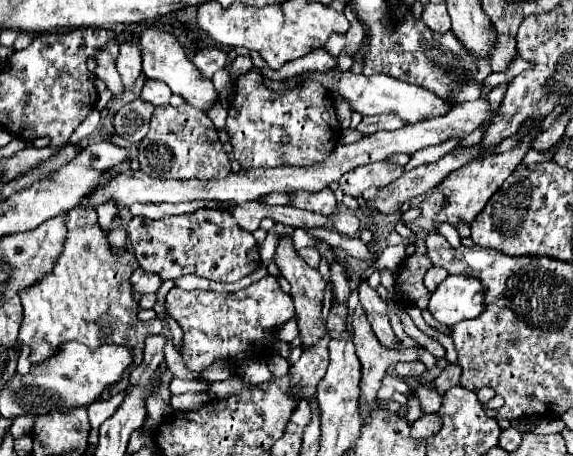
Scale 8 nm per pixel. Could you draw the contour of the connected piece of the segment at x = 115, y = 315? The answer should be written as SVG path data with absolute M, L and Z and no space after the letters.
M74 207L68 211L68 239L64 251L56 261L52 273L20 293L24 305L24 319L18 333L18 343L28 345L30 361L34 365L48 361L58 353L58 347L66 341L80 341L90 349L98 349L104 343L126 345L132 351L132 363L124 371L122 379L108 385L98 401L106 401L116 393L122 393L130 385L130 373L142 363L144 339L162 331L162 321L140 321L138 301L130 285L132 273L140 267L134 253L114 253L98 225L98 213L90 207Z

